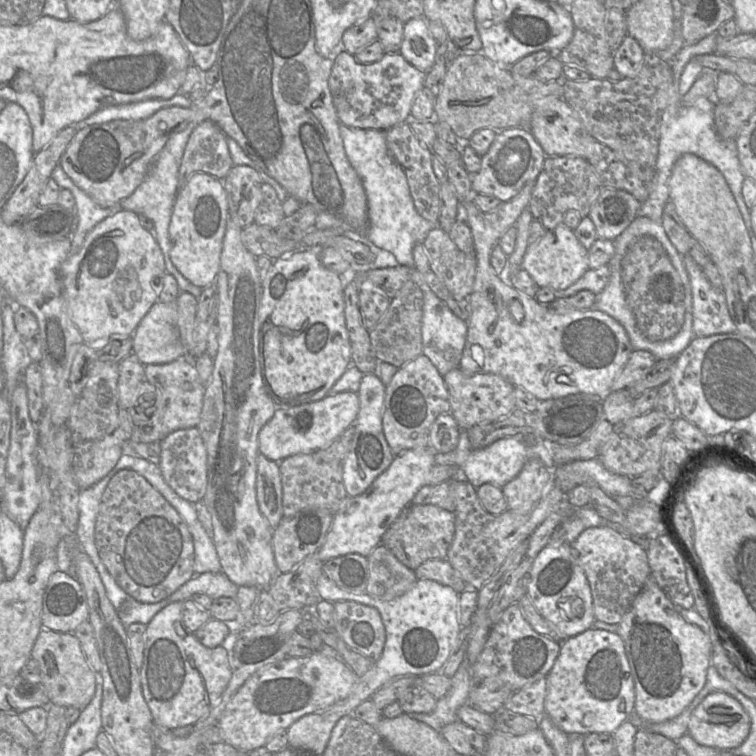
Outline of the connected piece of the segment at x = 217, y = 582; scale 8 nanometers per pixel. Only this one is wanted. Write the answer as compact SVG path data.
M206 572L195 574L168 598L170 604L178 601L185 602L195 594L205 594L212 600L220 597L235 598L238 587L223 572Z

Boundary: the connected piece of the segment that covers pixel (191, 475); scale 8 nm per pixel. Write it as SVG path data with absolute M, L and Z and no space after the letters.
M178 429L160 440L159 468L165 482L183 499L194 504L201 502L208 482L207 450L199 429Z

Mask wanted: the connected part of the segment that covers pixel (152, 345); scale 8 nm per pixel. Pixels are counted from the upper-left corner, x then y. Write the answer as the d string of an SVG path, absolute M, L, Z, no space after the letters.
M157 301L133 333L132 352L143 365L165 364L185 356L177 328L176 301Z

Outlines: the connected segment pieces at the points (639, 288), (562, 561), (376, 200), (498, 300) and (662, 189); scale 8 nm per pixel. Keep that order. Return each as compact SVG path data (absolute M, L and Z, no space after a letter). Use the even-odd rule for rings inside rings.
M649 235L631 243L622 260L621 276L627 302L640 333L653 342L674 337L684 323L684 288L662 244Z
M567 542L560 546L546 546L534 558L526 594L562 641L592 628L596 620L590 584Z
M340 124L345 154L361 179L367 199L367 241L391 252L399 265L414 268L413 247L417 243L423 243L428 232L437 227L437 222L424 219L416 211L405 173L388 153L385 132Z
M527 183L511 200L501 202L493 211L482 212L473 202L472 197L460 203L465 209L466 223L473 235L476 273L472 292L468 296L470 316L467 322L466 342L459 363L460 370L465 374L492 373L497 374L534 395L540 401L558 399L573 394L606 395L610 392L613 380L627 362L633 351L627 332L614 318L595 308L574 310L566 313L556 312L551 307L539 303L534 297L517 290L508 282L501 280L491 264L491 254L501 236L515 225L522 211L528 208L534 183ZM511 301L521 303L524 318L516 322L509 309Z
M717 33L710 34L694 44L685 44L669 61L673 73L673 85L670 88L670 96L667 107L662 116L660 125L660 138L656 173L649 186L649 196L641 205L639 215L662 223L662 215L665 204L669 201L669 180L674 163L686 153L691 153L716 167L724 176L737 206L741 212L748 234L754 234L751 225L750 210L742 196L742 185L745 175L741 169L736 140L721 139L716 131L714 123L714 98L699 97L692 105L685 106L679 93L679 82L685 65L698 55L714 54L716 50Z

